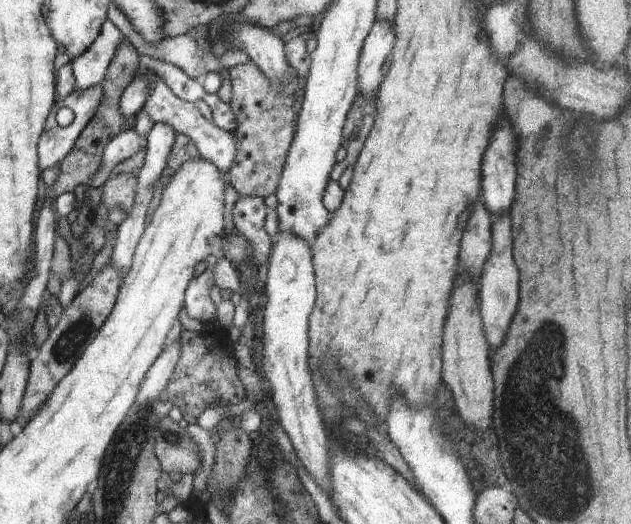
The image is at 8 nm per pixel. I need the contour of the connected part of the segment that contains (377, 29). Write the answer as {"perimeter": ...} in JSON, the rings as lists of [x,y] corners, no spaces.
{"perimeter":[[[375,21],[363,43],[357,65],[357,97],[376,96],[383,80],[382,65],[395,40],[393,23]]]}

